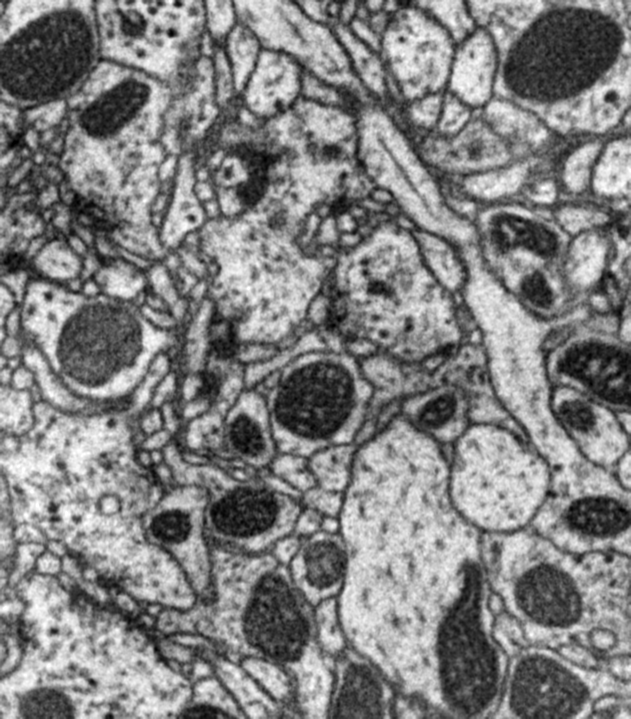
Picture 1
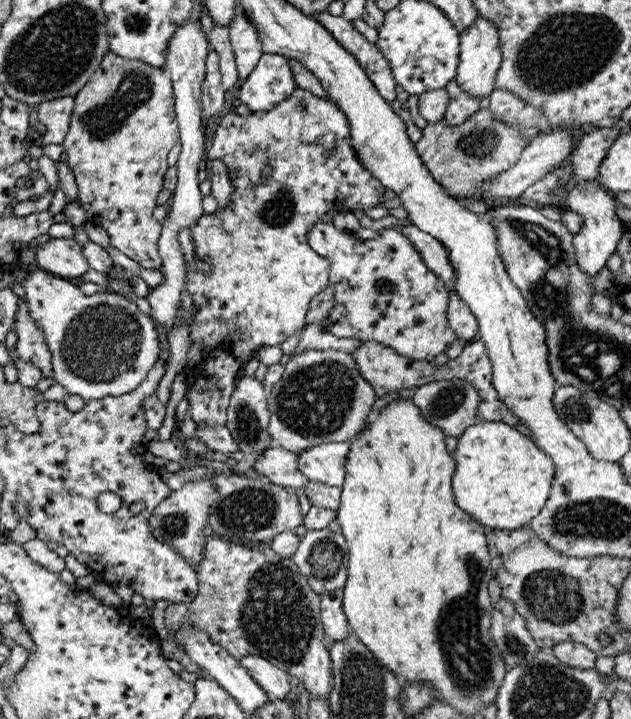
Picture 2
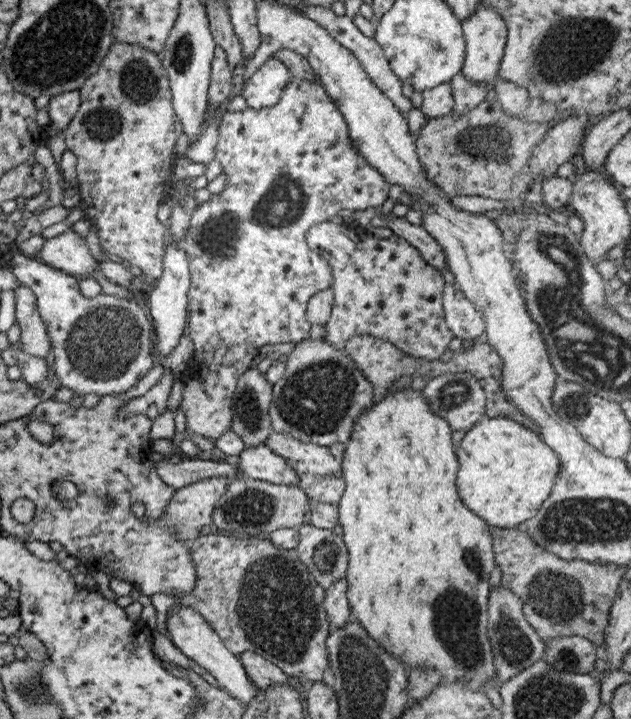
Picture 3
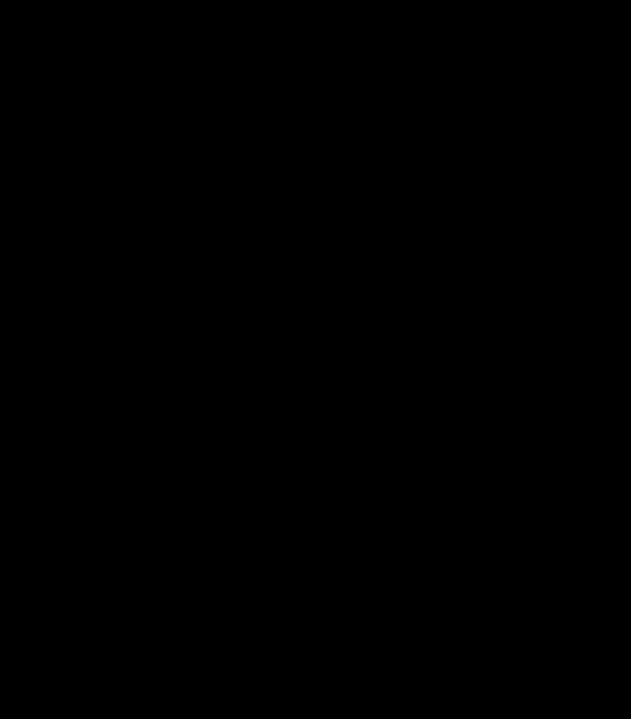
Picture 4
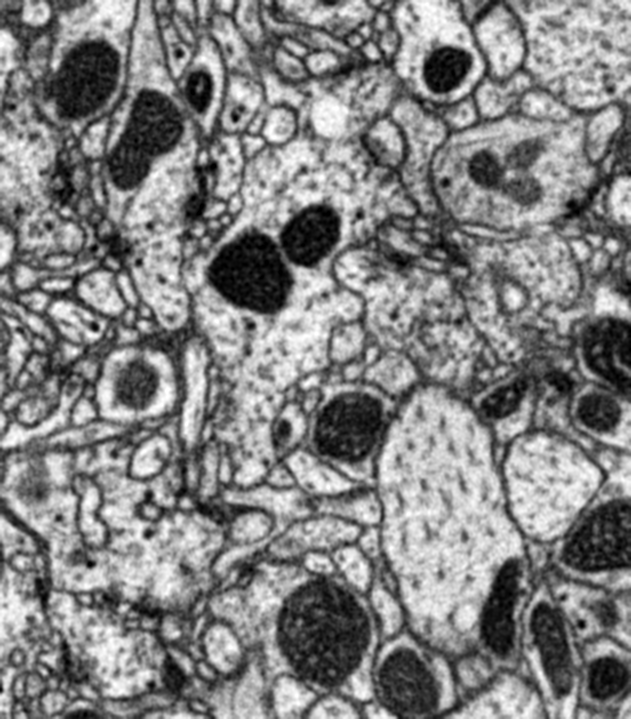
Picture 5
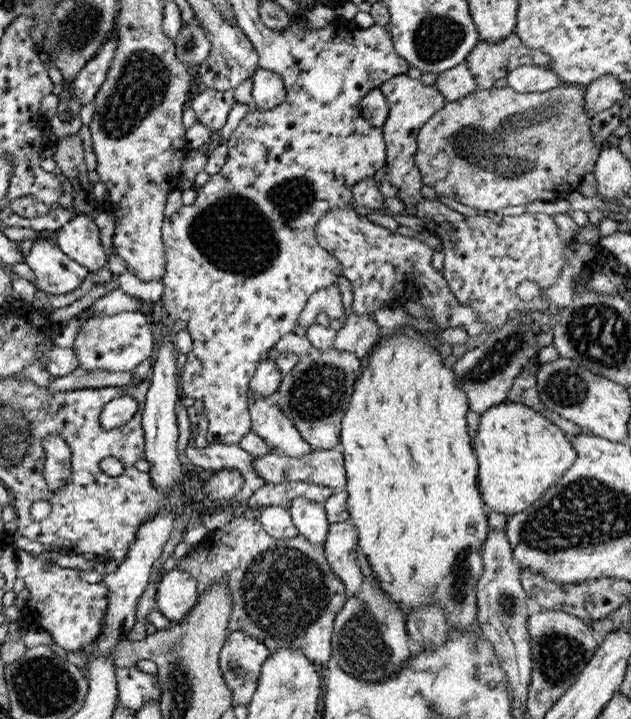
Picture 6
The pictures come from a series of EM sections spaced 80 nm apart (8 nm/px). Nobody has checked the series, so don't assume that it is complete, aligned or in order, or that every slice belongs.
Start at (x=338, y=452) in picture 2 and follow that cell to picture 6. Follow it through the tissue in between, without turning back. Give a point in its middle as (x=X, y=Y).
(x=267, y=420)

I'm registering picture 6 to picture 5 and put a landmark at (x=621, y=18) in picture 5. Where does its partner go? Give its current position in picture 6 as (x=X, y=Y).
(x=612, y=1)

